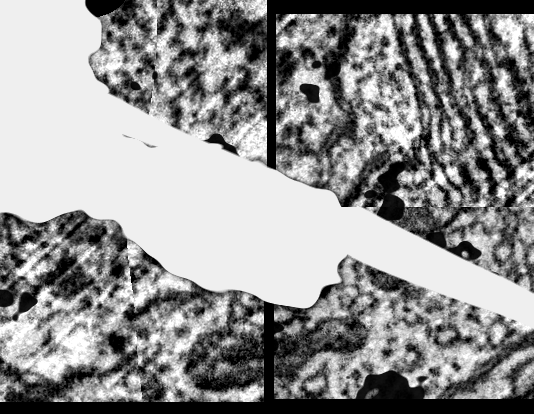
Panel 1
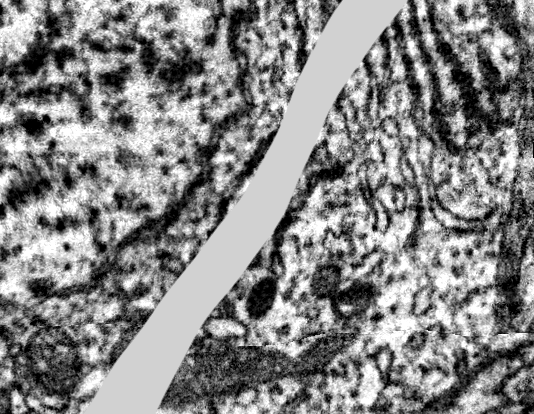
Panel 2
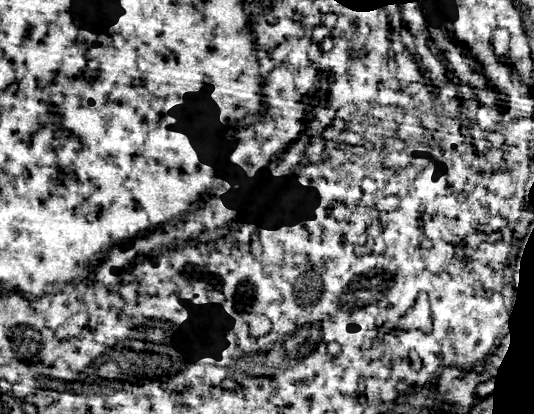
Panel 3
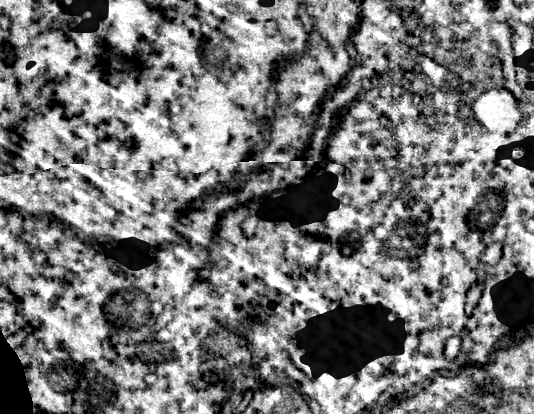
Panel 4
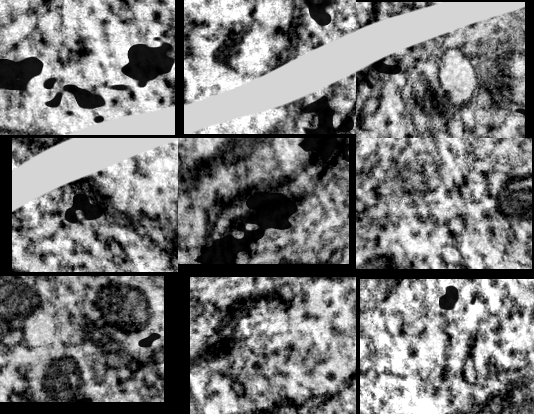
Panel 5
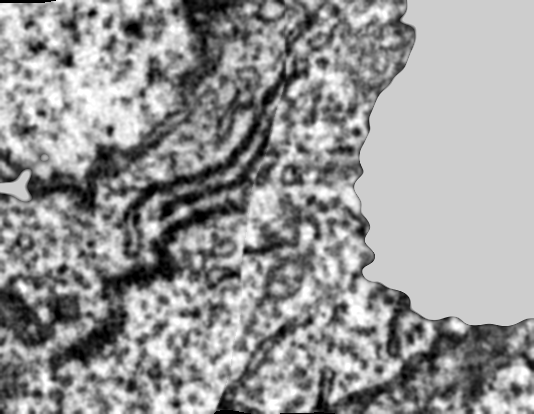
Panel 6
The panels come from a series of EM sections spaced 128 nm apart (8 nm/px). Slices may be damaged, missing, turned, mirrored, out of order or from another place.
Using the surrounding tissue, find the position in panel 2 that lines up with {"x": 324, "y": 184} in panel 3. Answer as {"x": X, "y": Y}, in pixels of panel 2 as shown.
{"x": 329, "y": 186}

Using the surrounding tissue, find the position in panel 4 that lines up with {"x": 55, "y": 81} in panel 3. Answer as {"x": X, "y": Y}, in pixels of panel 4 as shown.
{"x": 110, "y": 55}

